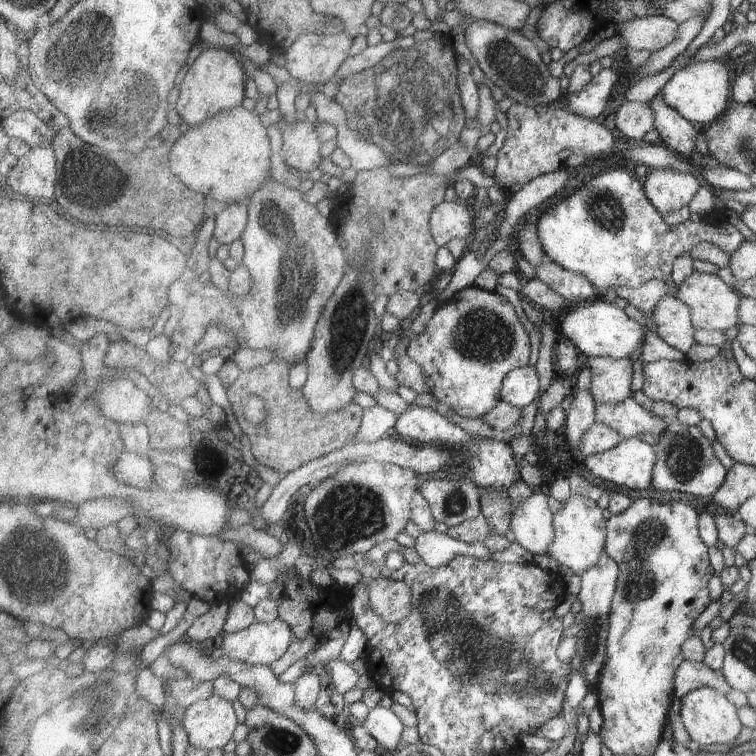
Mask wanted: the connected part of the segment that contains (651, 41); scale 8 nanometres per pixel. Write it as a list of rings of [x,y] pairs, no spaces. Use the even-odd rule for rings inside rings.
[[[651,15],[625,20],[619,34],[626,42],[625,48],[654,53],[677,40],[679,25],[667,15]]]

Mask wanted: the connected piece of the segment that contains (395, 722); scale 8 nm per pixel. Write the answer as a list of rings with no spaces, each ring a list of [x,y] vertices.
[[[376,706],[370,709],[363,725],[365,730],[377,740],[381,749],[394,753],[405,746],[403,734],[407,728],[392,708]]]

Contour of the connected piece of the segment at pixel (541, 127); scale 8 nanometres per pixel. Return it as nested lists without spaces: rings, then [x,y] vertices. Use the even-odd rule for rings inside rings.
[[[513,103],[506,113],[508,130],[504,144],[496,154],[494,179],[507,202],[534,178],[564,167],[565,160],[573,154],[609,156],[613,152],[612,146],[617,146],[615,142],[620,138],[617,132],[605,128],[594,119],[573,114],[561,103],[536,107]]]

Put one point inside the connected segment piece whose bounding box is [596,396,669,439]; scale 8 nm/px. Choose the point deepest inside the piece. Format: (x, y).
(629, 418)

